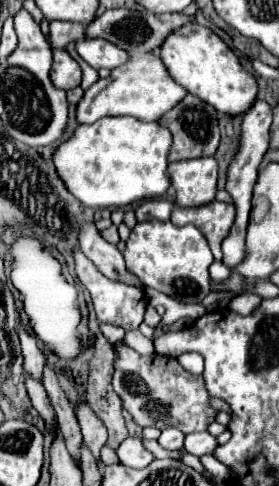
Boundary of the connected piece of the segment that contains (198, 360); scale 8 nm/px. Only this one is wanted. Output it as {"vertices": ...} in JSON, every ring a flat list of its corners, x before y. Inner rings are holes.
{"vertices":[[184,352,176,360,192,374,202,374,202,370,204,370,204,358,200,354,196,354,196,352,194,354,192,352]]}

